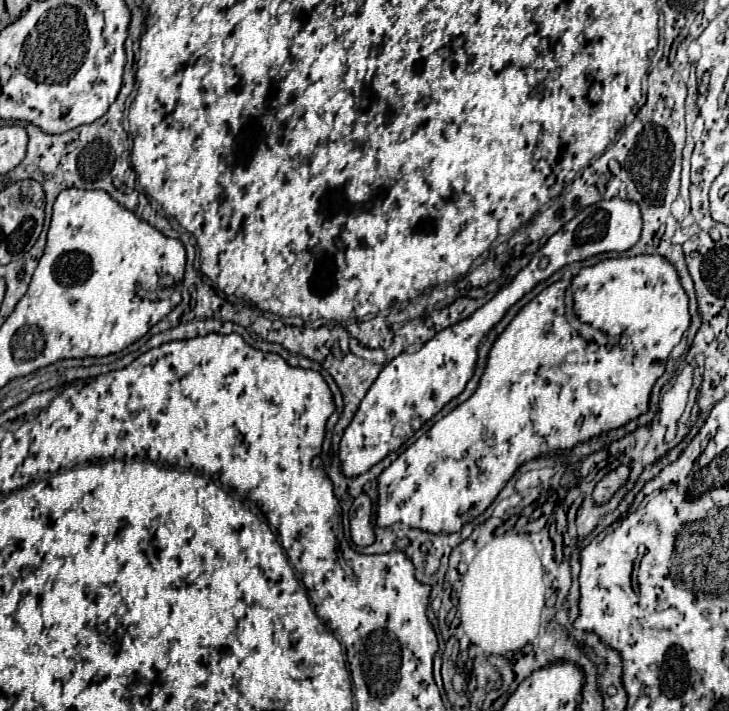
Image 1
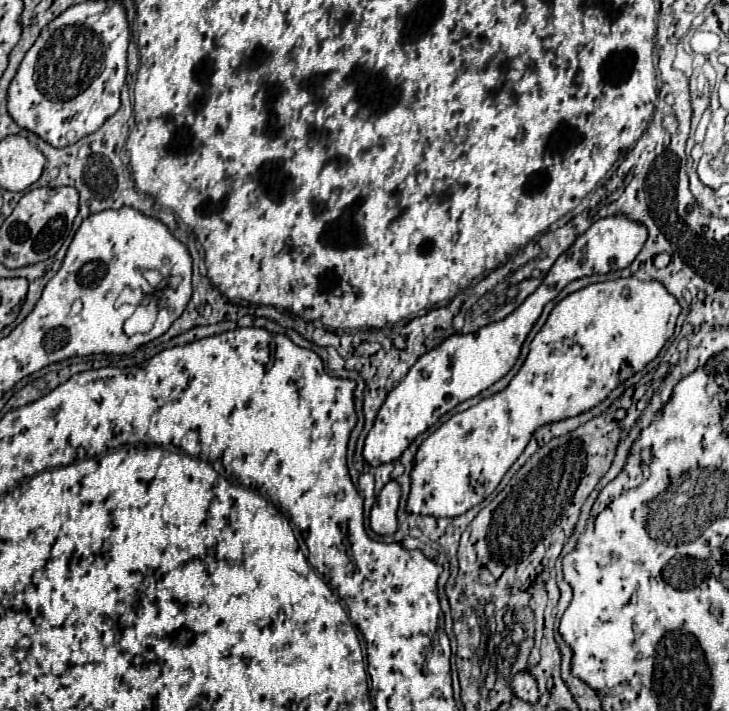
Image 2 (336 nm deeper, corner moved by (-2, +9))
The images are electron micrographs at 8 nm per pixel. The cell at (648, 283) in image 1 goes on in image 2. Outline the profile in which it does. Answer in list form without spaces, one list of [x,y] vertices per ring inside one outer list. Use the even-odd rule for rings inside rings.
[[[636,276],[588,284],[582,290],[562,298],[552,308],[546,324],[530,342],[530,352],[510,384],[498,394],[492,394],[490,398],[484,398],[476,406],[464,410],[462,414],[454,414],[420,444],[410,472],[410,494],[406,510],[410,514],[454,518],[472,506],[478,506],[494,492],[502,476],[524,452],[528,440],[538,428],[588,412],[590,408],[604,402],[616,386],[652,362],[666,340],[674,334],[680,310],[682,308],[678,300],[664,288],[662,282],[638,280]]]

